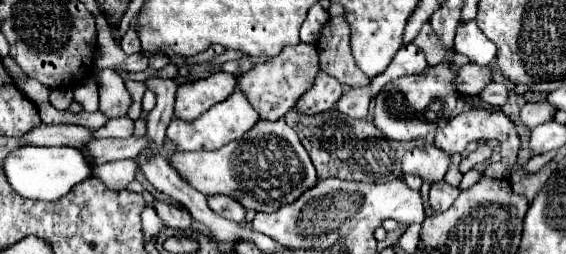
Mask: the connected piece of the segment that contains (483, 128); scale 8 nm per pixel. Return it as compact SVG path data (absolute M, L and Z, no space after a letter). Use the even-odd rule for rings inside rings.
M470 109L466 113L460 113L448 121L444 129L438 131L434 145L446 151L448 155L462 153L470 141L480 141L480 139L496 139L500 143L500 171L494 171L496 179L508 179L508 169L514 165L518 149L520 149L520 137L516 131L516 125L500 111L500 109Z

